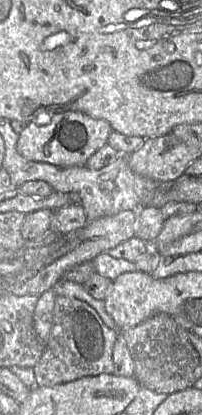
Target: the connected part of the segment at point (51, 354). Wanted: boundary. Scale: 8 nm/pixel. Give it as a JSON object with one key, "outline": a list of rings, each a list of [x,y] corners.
{"outline":[[[56,295],[52,329],[41,358],[33,367],[36,386],[49,387],[85,376],[113,374],[113,348],[118,338],[119,330],[109,328],[89,304]]]}

